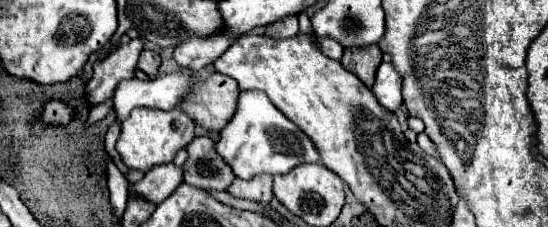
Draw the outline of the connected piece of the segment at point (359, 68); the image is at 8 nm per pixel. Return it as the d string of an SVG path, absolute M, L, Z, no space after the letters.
M366 45L366 49L344 49L340 63L344 69L352 71L366 87L372 87L376 69L382 63L382 51L378 45Z

